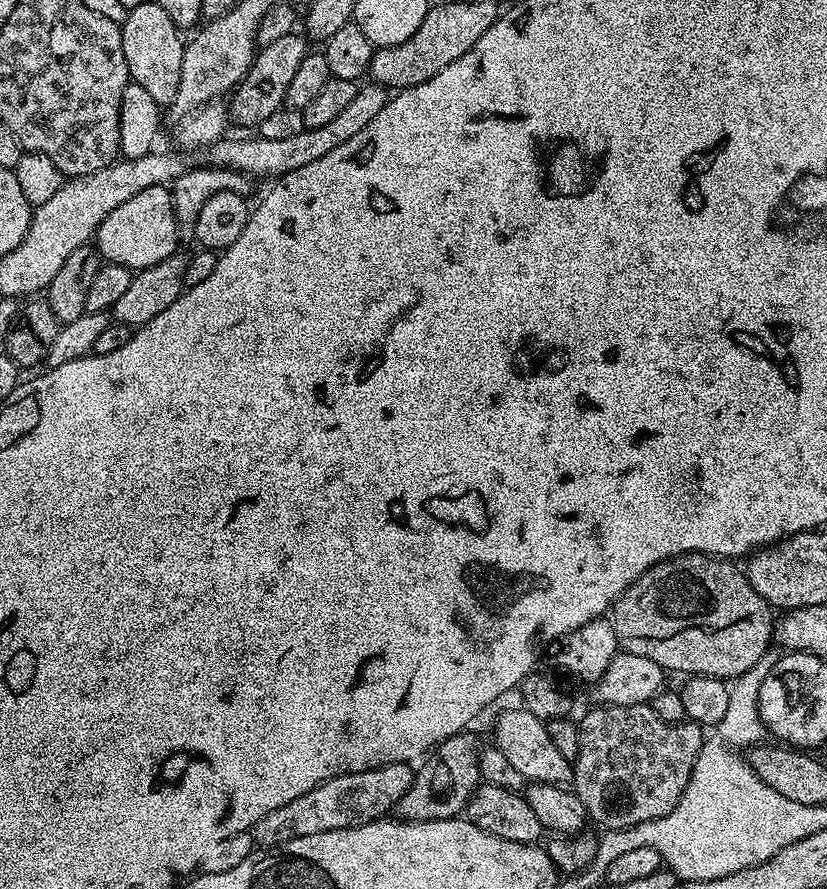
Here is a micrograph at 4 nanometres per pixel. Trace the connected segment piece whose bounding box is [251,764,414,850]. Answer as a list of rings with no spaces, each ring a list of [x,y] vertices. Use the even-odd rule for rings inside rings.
[[[387,764],[365,772],[347,772],[335,776],[302,794],[302,798],[294,798],[294,802],[286,802],[286,806],[266,814],[266,818],[259,820],[255,828],[251,829],[252,839],[259,847],[261,844],[264,850],[275,850],[295,836],[372,824],[375,820],[387,817],[395,809],[402,794],[410,790],[413,775],[413,769],[408,764]]]

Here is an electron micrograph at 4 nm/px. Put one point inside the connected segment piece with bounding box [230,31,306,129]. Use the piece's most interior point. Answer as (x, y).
(263, 89)

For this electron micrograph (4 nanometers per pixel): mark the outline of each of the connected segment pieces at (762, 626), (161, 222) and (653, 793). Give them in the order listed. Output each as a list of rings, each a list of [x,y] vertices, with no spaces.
[[[685,552],[683,556],[671,556],[646,569],[610,609],[617,645],[630,654],[658,662],[658,666],[669,673],[688,672],[684,674],[739,678],[758,661],[765,659],[764,651],[768,643],[774,640],[774,612],[756,593],[747,575],[741,569],[739,572],[732,564],[735,563],[728,558],[717,558],[702,552]]]
[[[159,184],[142,190],[142,194],[134,194],[134,198],[110,210],[108,217],[96,230],[94,244],[107,263],[139,270],[158,266],[158,262],[175,254],[178,250],[176,236],[178,237],[178,225],[172,194],[165,185]]]
[[[648,704],[634,706],[592,706],[578,720],[580,741],[578,754],[572,764],[571,787],[582,802],[587,819],[601,824],[601,829],[629,828],[670,814],[682,798],[692,777],[694,762],[706,739],[699,724],[691,722],[668,723],[663,721]]]

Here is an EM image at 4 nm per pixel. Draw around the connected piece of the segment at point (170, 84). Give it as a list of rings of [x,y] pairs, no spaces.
[[[155,2],[128,9],[126,22],[120,25],[122,34],[122,54],[126,54],[126,66],[131,83],[142,86],[161,106],[175,105],[178,86],[182,78],[182,58],[185,37],[182,30]]]

